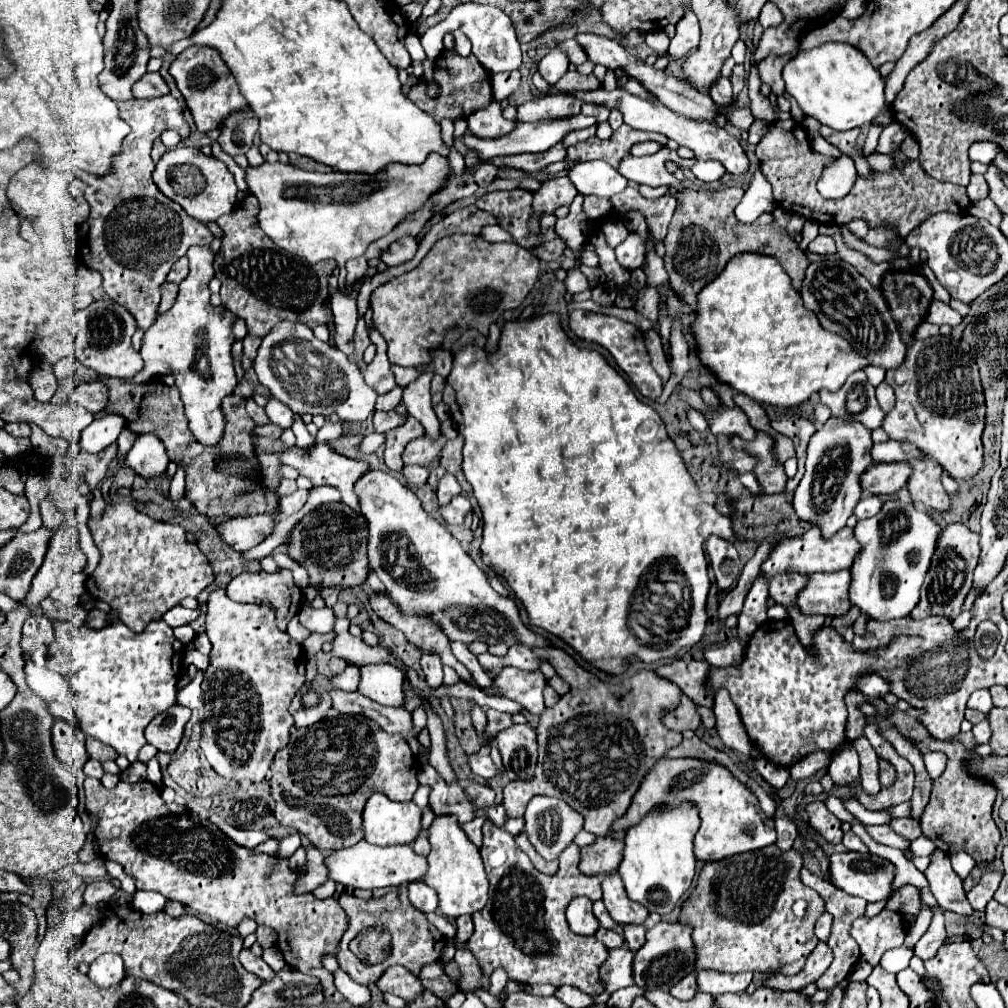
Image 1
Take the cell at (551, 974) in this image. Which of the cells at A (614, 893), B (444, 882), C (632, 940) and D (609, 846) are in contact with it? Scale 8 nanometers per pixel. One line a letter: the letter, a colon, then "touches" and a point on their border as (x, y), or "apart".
A: touches (601, 887)
B: touches (487, 878)
C: apart
D: touches (581, 871)

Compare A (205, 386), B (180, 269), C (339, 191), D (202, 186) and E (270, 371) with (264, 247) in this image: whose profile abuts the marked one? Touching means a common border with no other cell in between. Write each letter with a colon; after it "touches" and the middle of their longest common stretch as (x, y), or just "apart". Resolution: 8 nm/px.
A: touches (230, 310)
B: apart
C: touches (278, 246)
D: touches (227, 213)
E: touches (289, 320)

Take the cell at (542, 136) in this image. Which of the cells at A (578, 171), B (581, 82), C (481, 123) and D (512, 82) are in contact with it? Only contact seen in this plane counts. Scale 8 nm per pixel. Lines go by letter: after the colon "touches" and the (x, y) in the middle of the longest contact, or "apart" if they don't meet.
A: apart
B: apart
C: touches (491, 137)
D: apart

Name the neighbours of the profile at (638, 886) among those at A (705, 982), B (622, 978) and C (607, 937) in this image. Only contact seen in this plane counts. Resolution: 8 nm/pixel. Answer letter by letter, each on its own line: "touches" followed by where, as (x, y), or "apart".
A: apart
B: apart
C: apart

